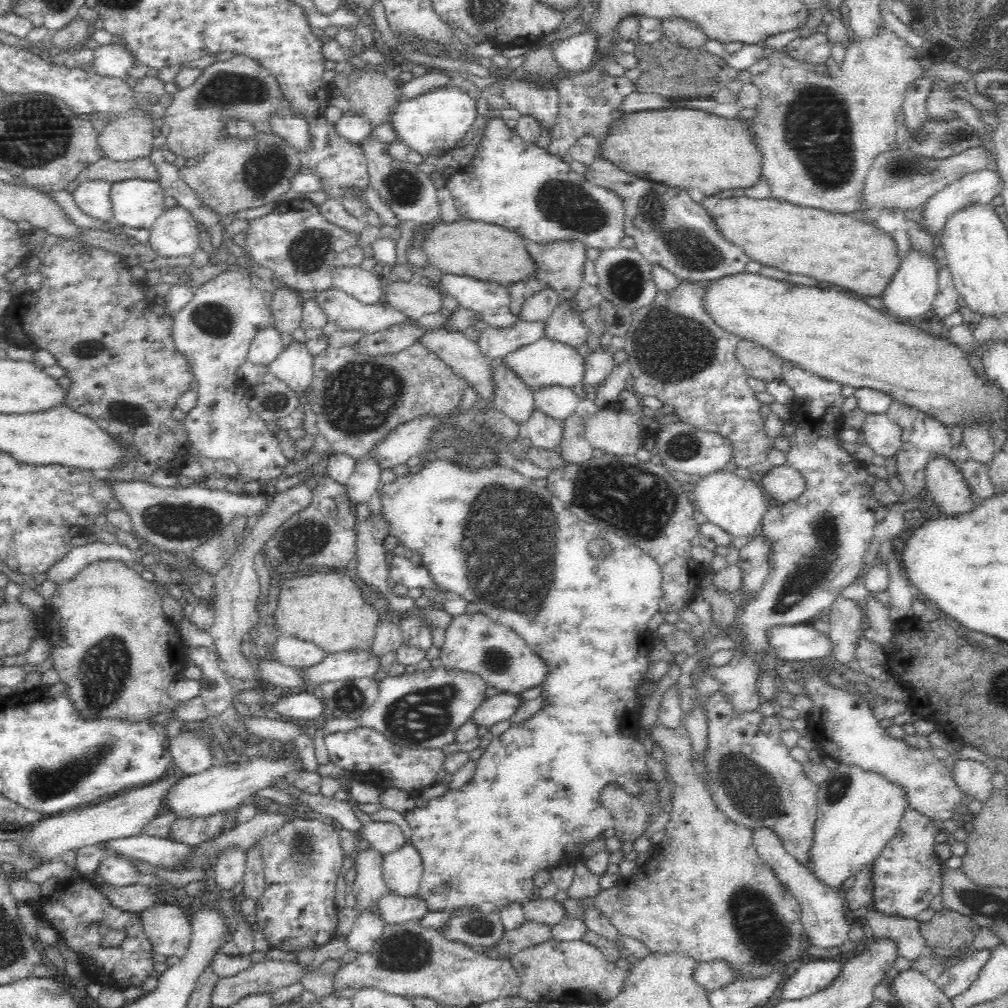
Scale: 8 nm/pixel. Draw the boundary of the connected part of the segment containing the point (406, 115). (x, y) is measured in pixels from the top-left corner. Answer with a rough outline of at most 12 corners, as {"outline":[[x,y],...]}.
{"outline":[[455,84],[400,98],[389,133],[422,153],[450,151],[478,116]]}

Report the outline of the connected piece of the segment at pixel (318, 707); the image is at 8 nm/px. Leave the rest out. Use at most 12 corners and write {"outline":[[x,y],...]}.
{"outline":[[318,691],[281,697],[276,711],[316,723],[326,708]]}

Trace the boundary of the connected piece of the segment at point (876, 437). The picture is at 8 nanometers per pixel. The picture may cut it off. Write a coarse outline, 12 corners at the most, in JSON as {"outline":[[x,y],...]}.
{"outline":[[884,412],[867,413],[861,441],[885,464],[901,448],[901,428]]}

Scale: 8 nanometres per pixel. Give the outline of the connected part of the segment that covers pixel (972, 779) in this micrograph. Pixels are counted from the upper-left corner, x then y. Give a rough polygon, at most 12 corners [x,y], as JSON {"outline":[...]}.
{"outline":[[956,758],[953,779],[980,801],[992,788],[984,763]]}

